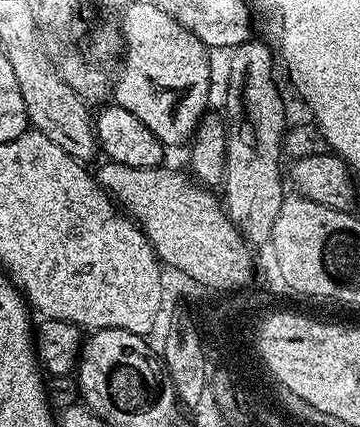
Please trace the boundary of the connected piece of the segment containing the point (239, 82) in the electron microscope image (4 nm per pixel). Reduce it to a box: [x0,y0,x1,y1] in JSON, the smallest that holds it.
[220,38,288,245]

